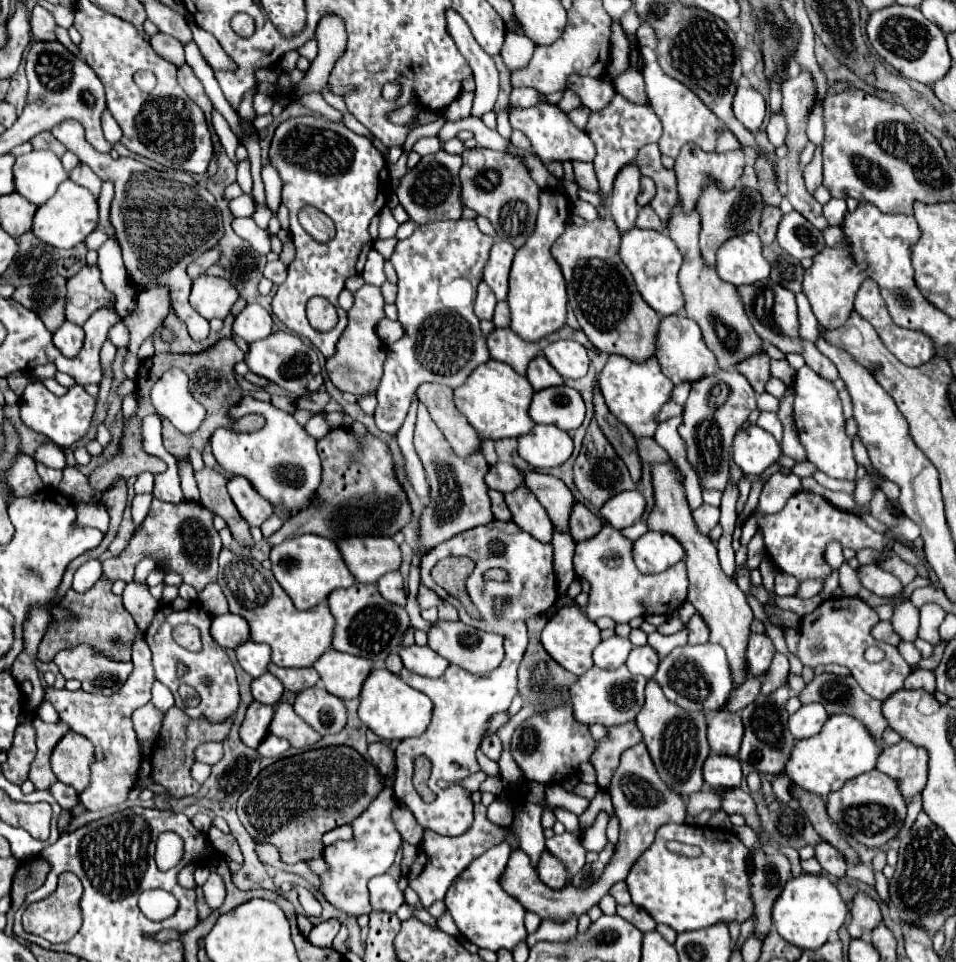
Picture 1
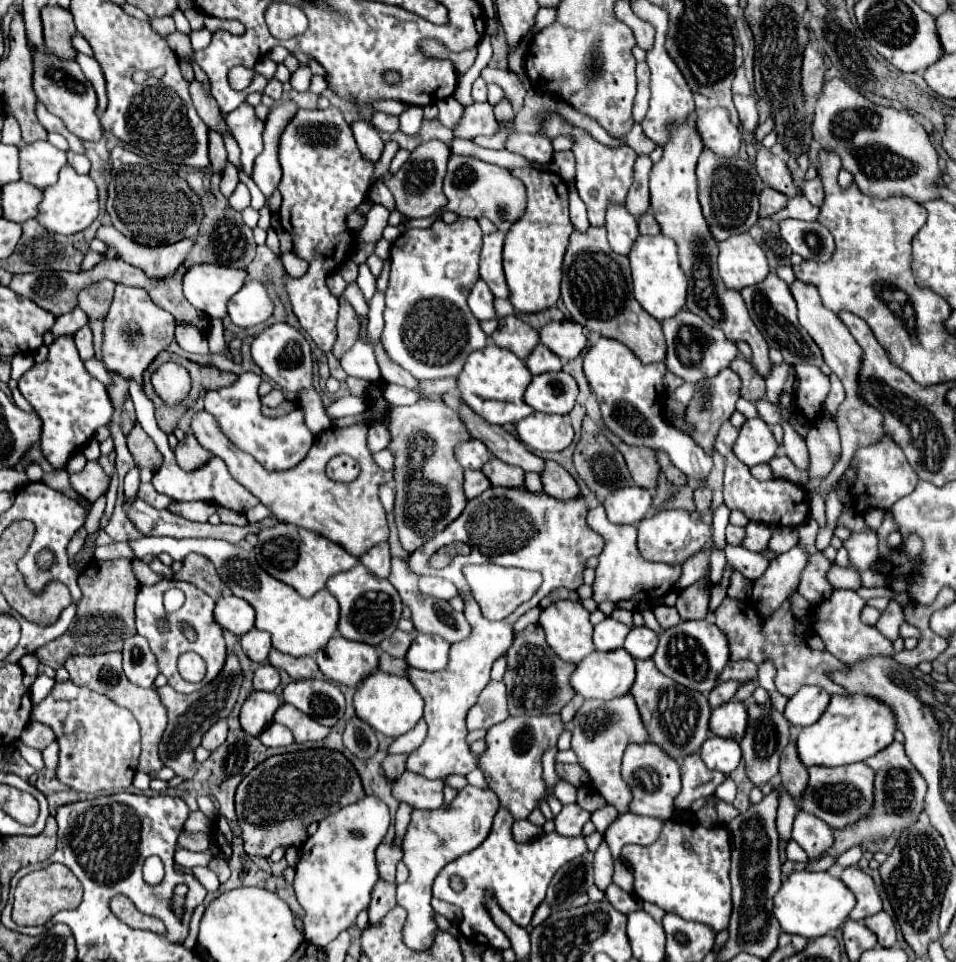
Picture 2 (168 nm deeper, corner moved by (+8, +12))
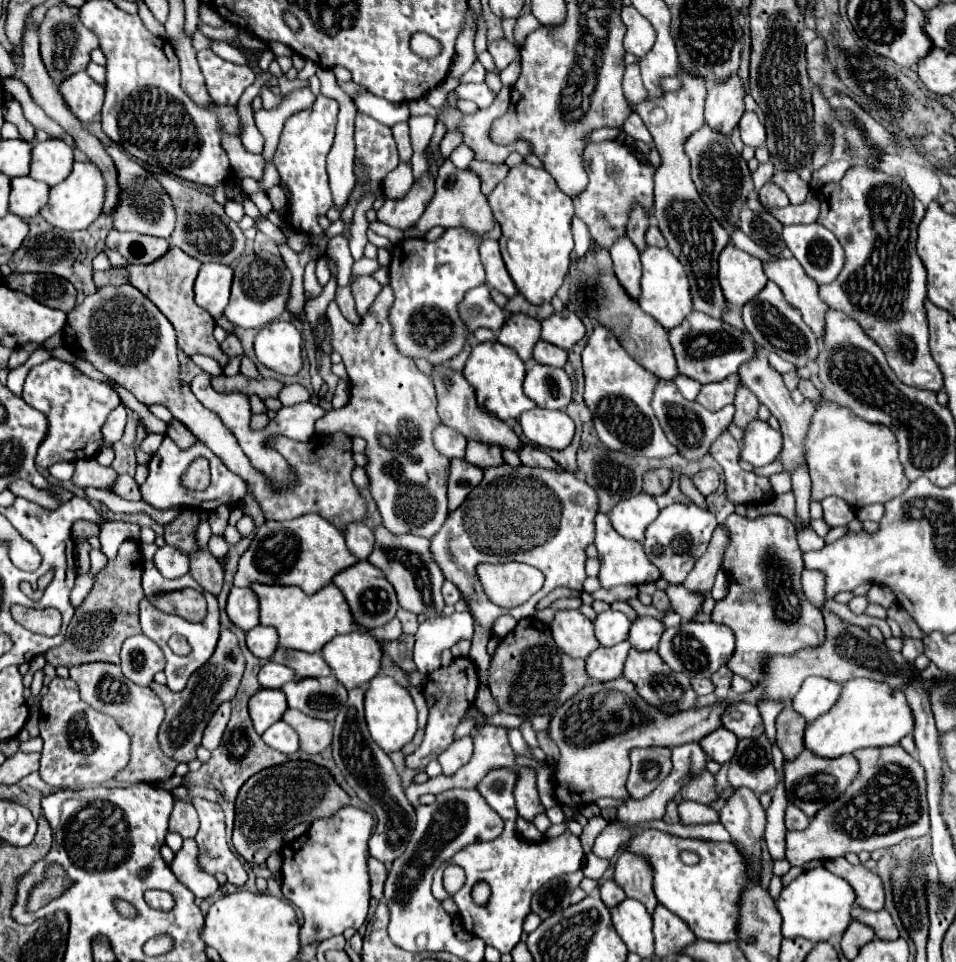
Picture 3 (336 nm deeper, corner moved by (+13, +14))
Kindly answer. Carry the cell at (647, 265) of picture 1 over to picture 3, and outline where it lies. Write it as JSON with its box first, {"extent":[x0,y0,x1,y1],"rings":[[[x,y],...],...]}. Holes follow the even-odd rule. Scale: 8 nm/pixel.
{"extent":[638,246,692,330],"rings":[[[646,246],[646,250],[640,254],[640,260],[642,260],[642,278],[640,278],[638,304],[648,316],[652,316],[666,330],[670,330],[692,312],[692,298],[688,290],[686,272],[668,248]]]}

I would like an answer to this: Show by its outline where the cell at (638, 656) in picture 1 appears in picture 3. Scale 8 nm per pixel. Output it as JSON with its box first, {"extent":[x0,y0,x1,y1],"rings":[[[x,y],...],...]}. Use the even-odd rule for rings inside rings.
{"extent":[628,618,664,652],"rings":[[[636,618],[630,626],[630,636],[628,642],[632,648],[644,652],[644,650],[654,650],[660,642],[660,636],[664,632],[664,626],[656,618]]]}

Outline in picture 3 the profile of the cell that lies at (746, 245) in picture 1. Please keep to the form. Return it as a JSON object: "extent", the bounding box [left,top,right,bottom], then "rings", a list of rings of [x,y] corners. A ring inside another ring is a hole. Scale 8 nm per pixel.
{"extent":[718,242,768,306],"rings":[[[728,242],[726,248],[720,252],[718,266],[718,280],[724,298],[736,306],[752,300],[768,282],[762,270],[762,262],[748,252],[736,248],[732,242]]]}

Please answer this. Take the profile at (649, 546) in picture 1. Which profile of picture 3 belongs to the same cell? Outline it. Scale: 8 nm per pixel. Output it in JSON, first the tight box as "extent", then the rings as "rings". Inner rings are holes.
{"extent":[644,504,718,584],"rings":[[[672,504],[664,510],[660,510],[658,518],[646,528],[644,536],[644,552],[648,560],[660,570],[662,578],[670,584],[682,584],[688,572],[694,568],[696,560],[704,554],[704,548],[708,548],[708,540],[712,538],[712,532],[716,530],[718,522],[714,514],[710,514],[704,508],[698,508],[696,504]]]}

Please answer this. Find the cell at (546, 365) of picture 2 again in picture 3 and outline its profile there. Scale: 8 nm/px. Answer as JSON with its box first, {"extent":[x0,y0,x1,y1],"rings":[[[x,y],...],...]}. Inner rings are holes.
{"extent":[534,340,568,368],"rings":[[[538,340],[536,346],[534,346],[534,360],[538,364],[562,368],[566,364],[566,358],[568,358],[568,352],[562,350],[562,348],[556,348],[554,344],[548,344],[548,342]]]}

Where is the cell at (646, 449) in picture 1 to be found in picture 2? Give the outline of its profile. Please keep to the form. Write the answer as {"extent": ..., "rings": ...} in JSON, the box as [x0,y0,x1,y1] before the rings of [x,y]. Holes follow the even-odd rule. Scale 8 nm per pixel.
{"extent":[657,454,687,486],"rings":[[[657,454],[657,460],[661,462],[663,474],[665,474],[673,484],[677,484],[677,486],[685,486],[685,484],[687,484],[687,476],[685,476],[681,470],[677,470],[677,468],[669,466],[669,458],[665,458],[663,454]]]}

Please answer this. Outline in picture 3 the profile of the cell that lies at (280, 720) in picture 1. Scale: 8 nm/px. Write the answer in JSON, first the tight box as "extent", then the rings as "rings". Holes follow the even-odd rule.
{"extent":[282,708,332,752],"rings":[[[288,708],[282,720],[300,736],[300,748],[304,752],[322,752],[332,742],[332,726],[324,720],[316,720],[302,712]]]}

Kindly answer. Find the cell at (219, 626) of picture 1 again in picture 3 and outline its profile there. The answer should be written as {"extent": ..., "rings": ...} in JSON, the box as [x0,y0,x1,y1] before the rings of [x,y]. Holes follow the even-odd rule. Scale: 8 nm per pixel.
{"extent":[226,588,258,632],"rings":[[[232,588],[226,600],[226,614],[244,632],[258,626],[258,598],[250,588]]]}

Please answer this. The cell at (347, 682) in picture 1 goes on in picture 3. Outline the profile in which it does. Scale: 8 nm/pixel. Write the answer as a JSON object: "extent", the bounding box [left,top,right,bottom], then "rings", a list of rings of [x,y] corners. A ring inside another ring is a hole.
{"extent":[322,632,382,690],"rings":[[[350,632],[332,638],[322,648],[322,658],[346,690],[366,686],[380,670],[382,650],[368,632]]]}

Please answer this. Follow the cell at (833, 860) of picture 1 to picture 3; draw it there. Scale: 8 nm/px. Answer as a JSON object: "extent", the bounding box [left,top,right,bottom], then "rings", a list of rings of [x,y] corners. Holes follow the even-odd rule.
{"extent":[786,806,810,832],"rings":[[[796,806],[786,808],[786,830],[800,832],[800,830],[808,828],[808,824],[810,824],[810,820],[808,820],[808,816],[804,816],[804,812],[800,812],[800,808],[796,808]]]}

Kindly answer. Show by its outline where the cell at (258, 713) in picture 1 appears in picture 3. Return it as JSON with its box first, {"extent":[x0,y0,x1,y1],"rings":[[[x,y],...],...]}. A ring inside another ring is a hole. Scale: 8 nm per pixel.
{"extent":[248,690,288,734],"rings":[[[258,690],[248,700],[248,712],[254,722],[254,728],[258,734],[262,734],[266,728],[270,728],[274,722],[278,722],[288,708],[286,696],[282,690]]]}

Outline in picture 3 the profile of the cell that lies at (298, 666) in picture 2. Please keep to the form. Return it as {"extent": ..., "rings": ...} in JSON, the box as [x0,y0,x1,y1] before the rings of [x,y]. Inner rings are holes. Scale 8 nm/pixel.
{"extent":[272,646,332,678],"rings":[[[278,646],[272,660],[292,668],[298,678],[318,678],[318,676],[332,674],[320,654],[310,654],[310,652],[302,652],[302,650],[286,650],[286,648]]]}

